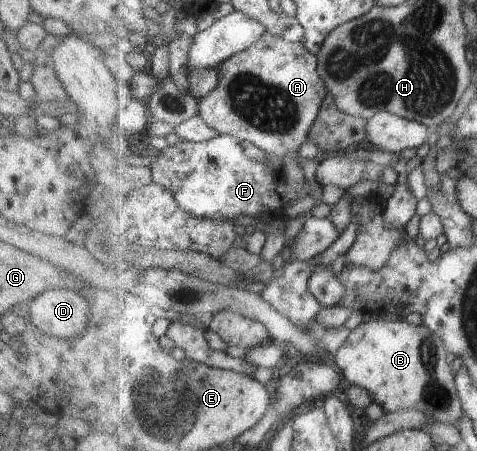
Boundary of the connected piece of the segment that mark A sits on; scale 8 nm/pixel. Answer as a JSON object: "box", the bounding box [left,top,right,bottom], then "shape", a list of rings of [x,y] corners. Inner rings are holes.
{"box":[199,32,330,165],"shape":[[[266,32],[250,48],[231,56],[216,67],[220,73],[220,84],[200,100],[199,114],[220,135],[232,135],[240,141],[248,140],[268,156],[292,156],[302,165],[306,159],[300,156],[298,150],[309,140],[311,126],[315,124],[323,102],[330,94],[318,68],[319,58],[303,43],[291,43]]]}

